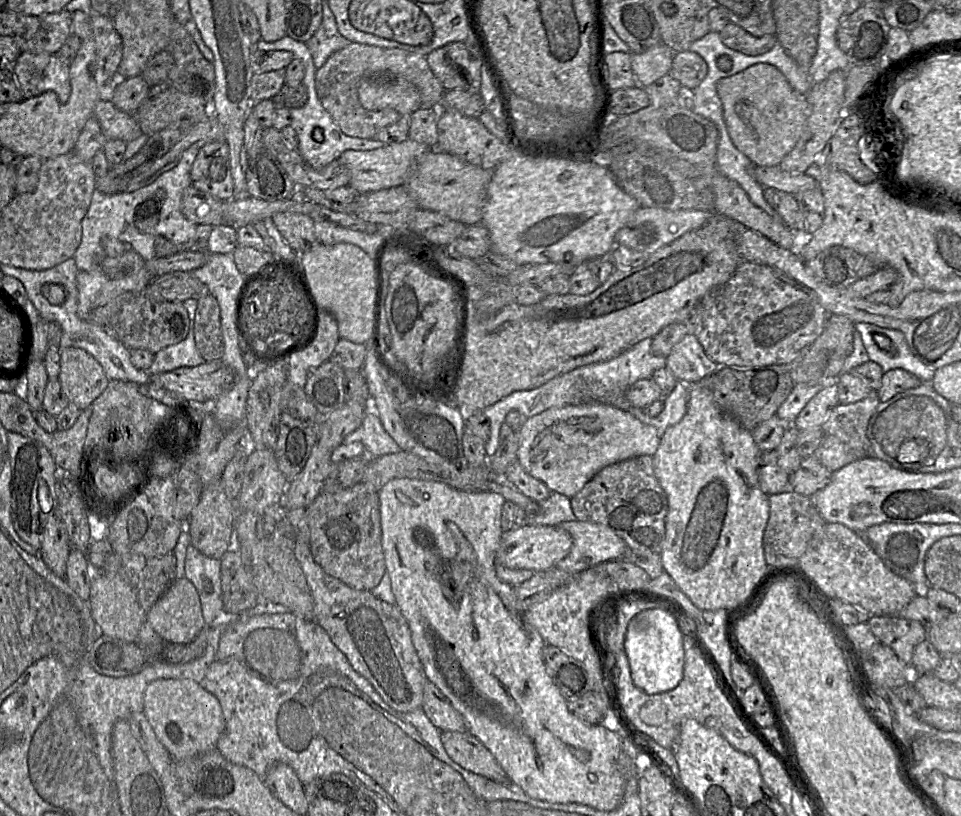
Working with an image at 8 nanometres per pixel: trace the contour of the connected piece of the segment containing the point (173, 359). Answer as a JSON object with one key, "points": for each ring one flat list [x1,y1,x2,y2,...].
{"points":[[188,299,183,302,183,305,191,320,189,334,180,343,168,346,155,354,152,365,146,370,150,377,180,367,196,367,206,362,197,350,194,340,194,322,198,300]]}

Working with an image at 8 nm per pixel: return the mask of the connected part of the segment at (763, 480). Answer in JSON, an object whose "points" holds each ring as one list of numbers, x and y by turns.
{"points":[[777,451,761,452,758,467,761,490,768,496,789,490,790,475,777,463]]}

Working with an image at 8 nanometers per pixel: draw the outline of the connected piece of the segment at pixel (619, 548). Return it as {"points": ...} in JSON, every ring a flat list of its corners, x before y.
{"points":[[573,520,562,522,557,526,566,530,573,539,573,545,569,554,554,566,558,569,571,574,579,574,595,565,621,559,623,556,626,548,624,541,603,525]]}

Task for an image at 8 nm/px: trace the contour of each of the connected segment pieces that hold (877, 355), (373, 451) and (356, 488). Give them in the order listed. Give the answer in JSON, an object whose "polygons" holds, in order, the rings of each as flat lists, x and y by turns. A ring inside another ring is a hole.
{"polygons":[[[866,322,854,323,855,331,861,335,870,361,879,364,883,371,902,369,917,376,923,383,930,383,935,374,934,368,922,363,910,351,905,335,900,330,883,328],[873,333,888,337,892,345,889,351,881,350,873,340]],[[371,407,366,408,367,413,361,426,347,435,343,444,361,442,370,459,401,452,399,445,384,429,376,412]],[[362,481,335,492,322,490,305,512,315,562,354,589,371,591,376,587,386,574,378,491]]]}

